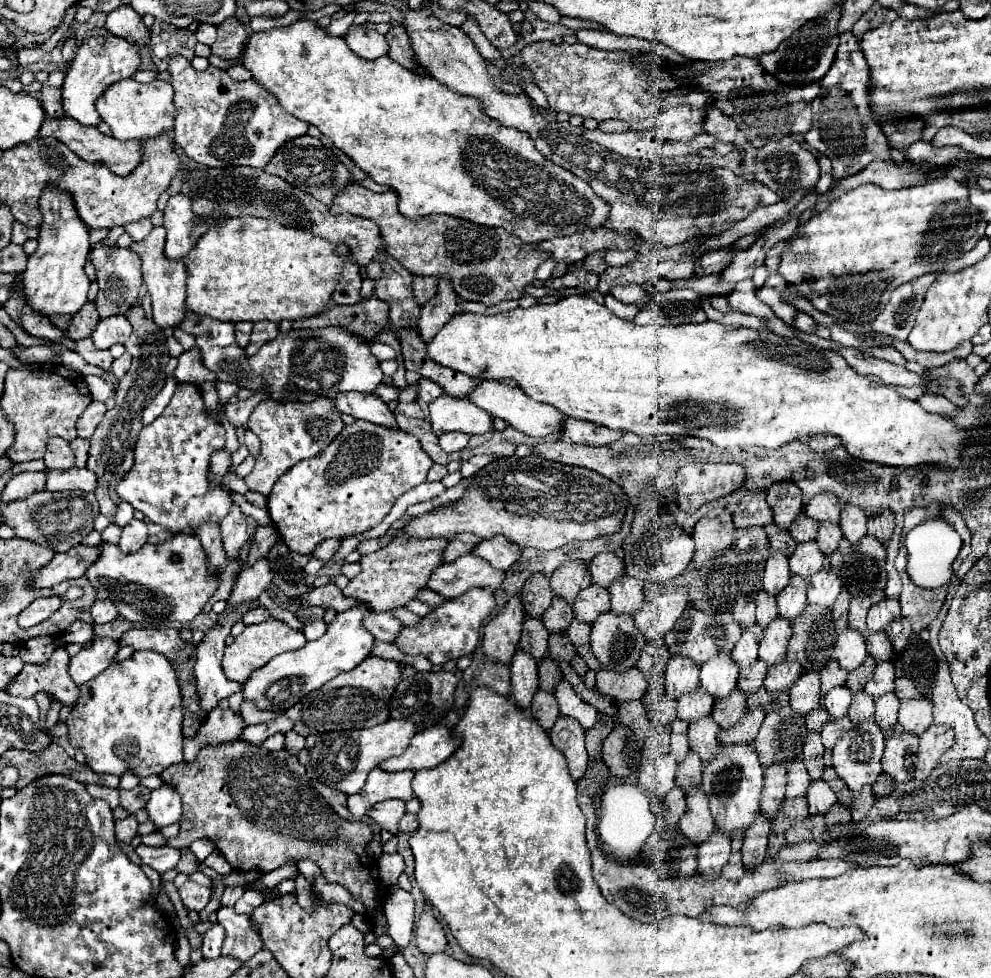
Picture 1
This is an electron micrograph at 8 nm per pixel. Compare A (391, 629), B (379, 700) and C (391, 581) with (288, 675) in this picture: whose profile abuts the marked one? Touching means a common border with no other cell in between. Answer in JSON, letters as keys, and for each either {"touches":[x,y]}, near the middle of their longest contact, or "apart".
{"A":{"touches":[365,627]},"B":{"touches":[326,683]},"C":{"touches":[367,604]}}

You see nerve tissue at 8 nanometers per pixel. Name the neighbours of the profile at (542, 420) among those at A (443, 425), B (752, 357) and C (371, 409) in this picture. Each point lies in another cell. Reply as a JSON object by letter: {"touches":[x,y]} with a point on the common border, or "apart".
{"A":{"touches":[479,406]},"B":{"touches":[541,402]},"C":"apart"}

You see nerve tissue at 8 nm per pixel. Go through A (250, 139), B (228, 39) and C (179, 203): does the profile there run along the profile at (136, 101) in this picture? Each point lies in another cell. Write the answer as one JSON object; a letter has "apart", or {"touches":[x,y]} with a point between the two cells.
{"A":{"touches":[173,104]},"B":"apart","C":"apart"}

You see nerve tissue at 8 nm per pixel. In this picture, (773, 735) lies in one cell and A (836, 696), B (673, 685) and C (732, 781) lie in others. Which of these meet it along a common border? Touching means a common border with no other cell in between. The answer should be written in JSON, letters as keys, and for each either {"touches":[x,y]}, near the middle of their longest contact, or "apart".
{"A":"apart","B":"apart","C":{"touches":[758,756]}}

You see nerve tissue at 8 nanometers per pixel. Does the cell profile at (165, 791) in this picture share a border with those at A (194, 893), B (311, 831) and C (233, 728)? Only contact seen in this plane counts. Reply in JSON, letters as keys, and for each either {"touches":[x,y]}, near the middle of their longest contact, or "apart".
{"A":"apart","B":{"touches":[179,796]},"C":"apart"}

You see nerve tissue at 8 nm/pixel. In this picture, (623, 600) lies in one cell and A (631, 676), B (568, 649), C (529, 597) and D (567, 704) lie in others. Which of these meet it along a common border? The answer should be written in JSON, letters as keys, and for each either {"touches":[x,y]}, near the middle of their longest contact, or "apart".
{"A":"apart","B":"apart","C":"apart","D":"apart"}

